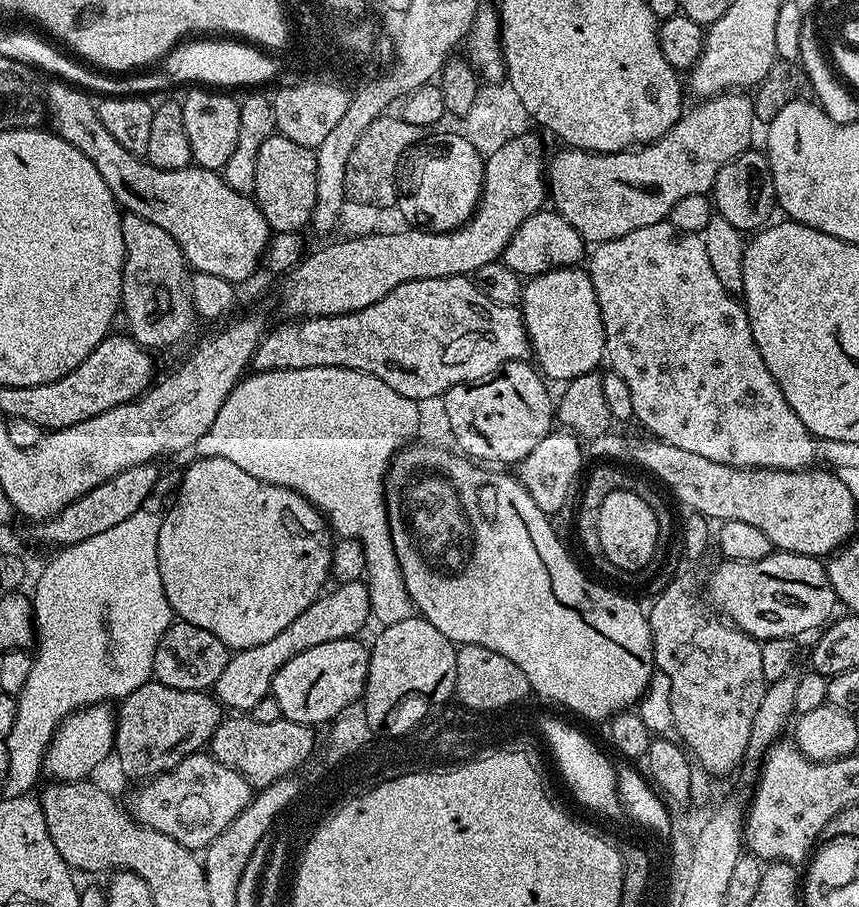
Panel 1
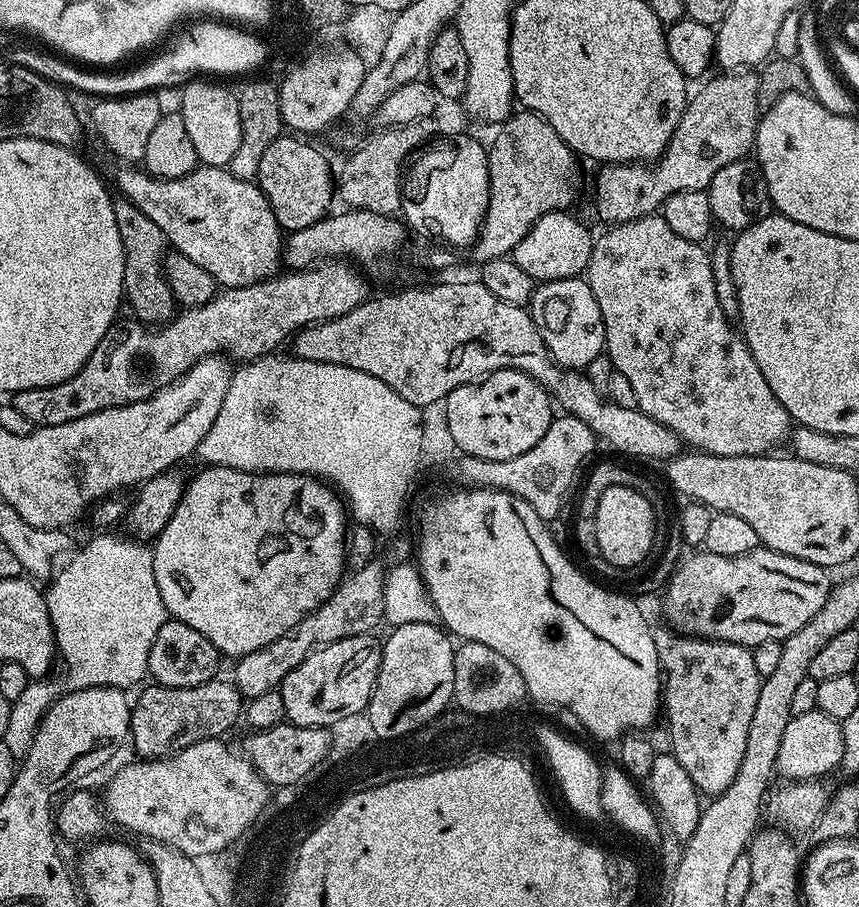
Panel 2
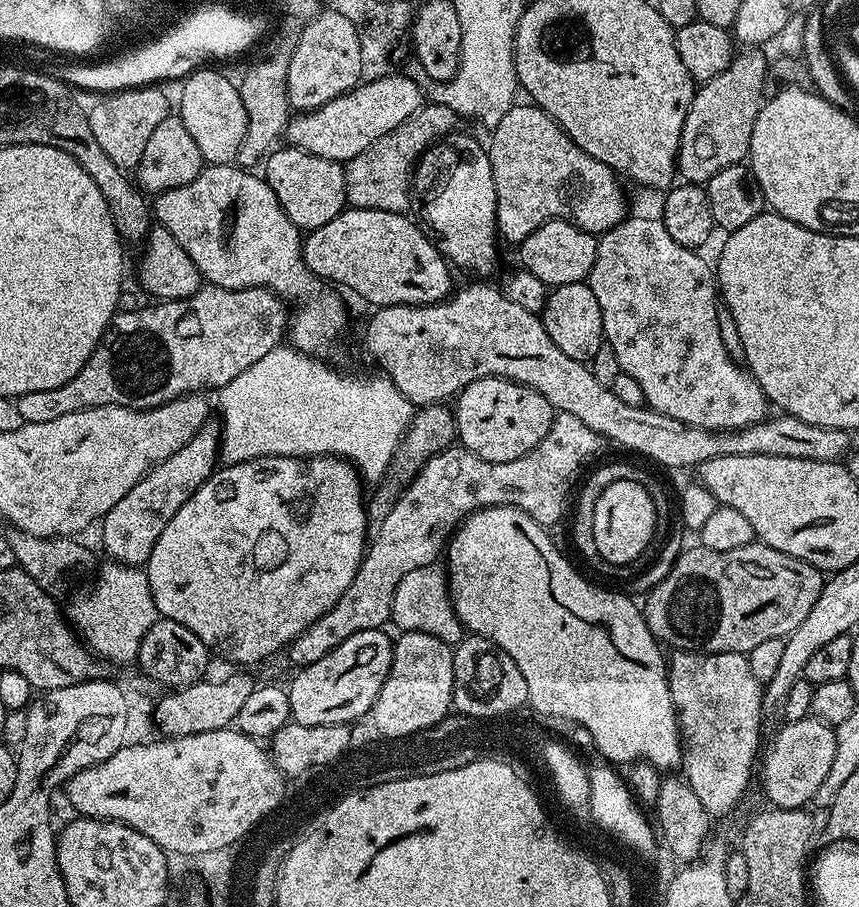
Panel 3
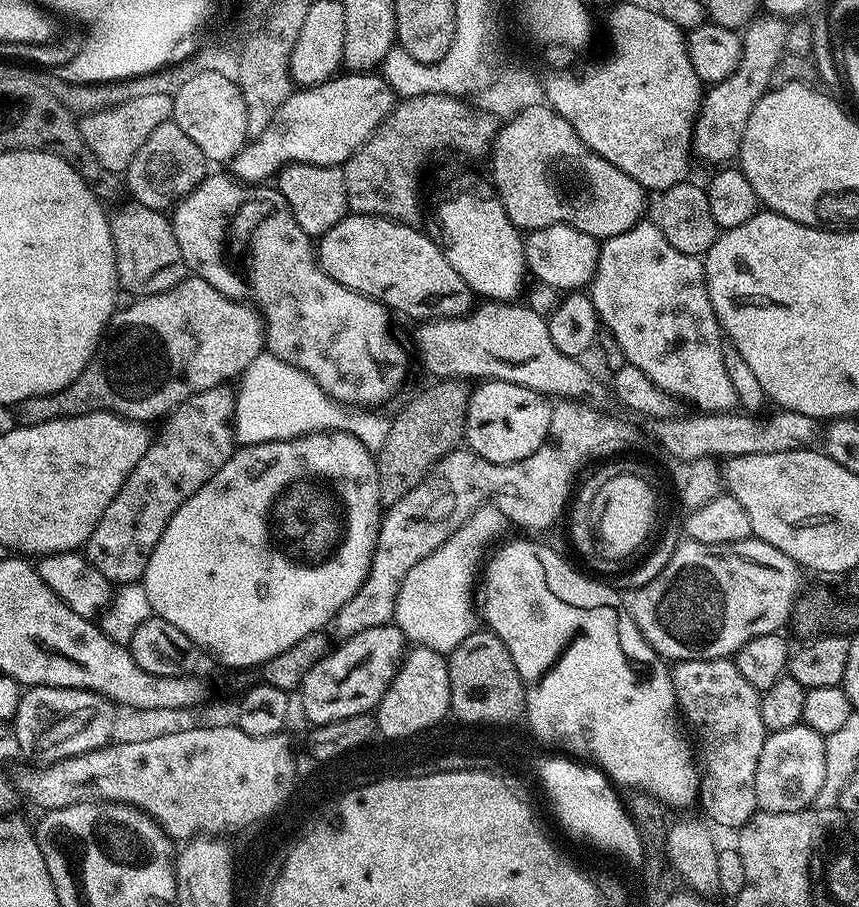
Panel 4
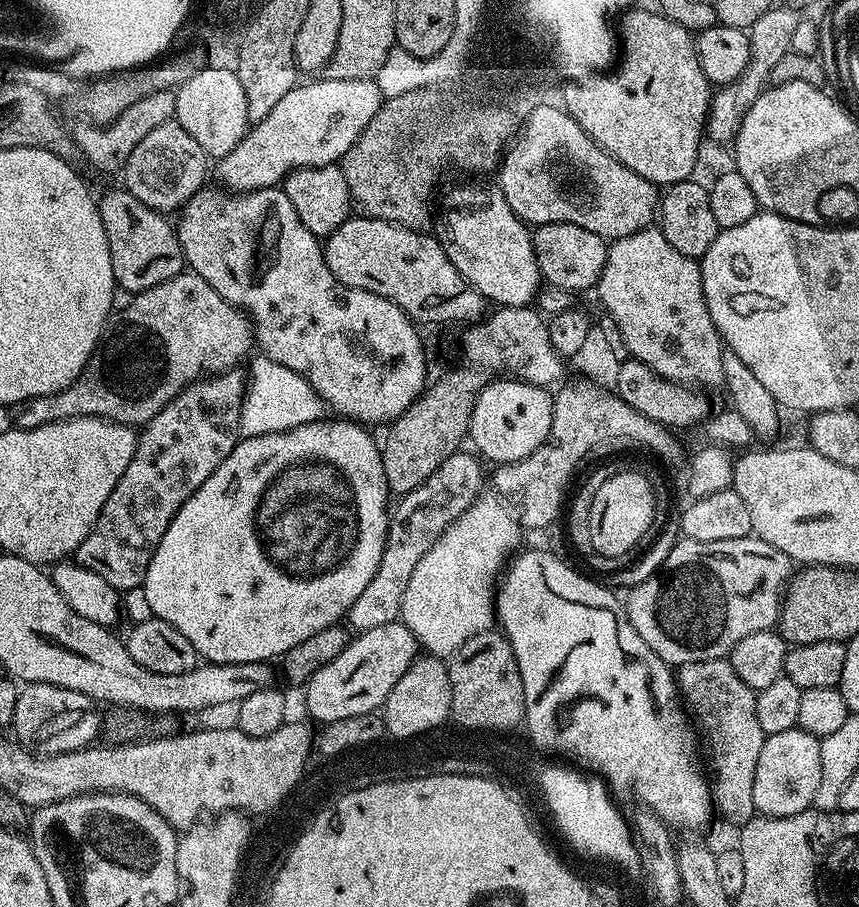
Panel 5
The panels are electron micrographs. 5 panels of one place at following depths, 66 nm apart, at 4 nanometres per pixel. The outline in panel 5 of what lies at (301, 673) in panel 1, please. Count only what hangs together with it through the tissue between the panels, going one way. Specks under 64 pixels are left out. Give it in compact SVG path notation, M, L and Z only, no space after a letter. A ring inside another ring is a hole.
M403 622L378 626L374 630L353 635L346 650L342 650L334 662L326 662L322 670L309 678L303 689L307 715L326 725L342 718L354 718L358 714L375 713L384 707L390 690L398 686L398 678L410 670L417 651L416 636Z

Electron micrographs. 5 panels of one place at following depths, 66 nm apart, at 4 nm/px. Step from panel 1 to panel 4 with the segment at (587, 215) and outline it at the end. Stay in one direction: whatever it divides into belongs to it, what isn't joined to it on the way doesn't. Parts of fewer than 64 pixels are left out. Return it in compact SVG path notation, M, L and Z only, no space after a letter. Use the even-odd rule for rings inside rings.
M779 17L768 20L756 18L743 29L742 58L730 74L730 78L722 78L722 82L711 85L703 93L700 111L696 113L696 121L692 127L691 155L708 164L724 166L731 158L739 157L742 134L746 134L746 122L750 122L750 114L754 114L754 106L758 106L764 93L769 91L774 77L780 67L780 61L786 55L786 34L788 24Z

